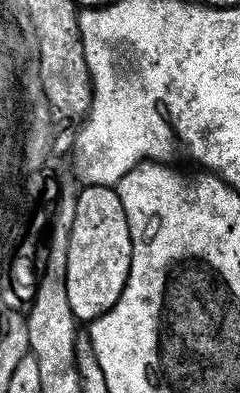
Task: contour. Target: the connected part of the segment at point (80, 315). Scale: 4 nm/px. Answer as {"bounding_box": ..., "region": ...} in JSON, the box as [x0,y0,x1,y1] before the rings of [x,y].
{"bounding_box":[67,185,135,323],"region":[[[87,185],[80,191],[82,193],[78,195],[77,200],[74,200],[71,205],[75,209],[75,224],[71,226],[71,243],[69,244],[69,251],[67,253],[67,303],[71,303],[71,311],[78,322],[88,323],[94,321],[97,317],[101,317],[107,311],[111,311],[111,307],[115,307],[115,303],[121,298],[121,292],[127,283],[127,275],[131,271],[131,255],[133,254],[133,238],[135,234],[129,229],[130,219],[124,213],[125,203],[114,186]]]}

